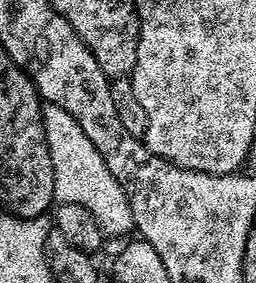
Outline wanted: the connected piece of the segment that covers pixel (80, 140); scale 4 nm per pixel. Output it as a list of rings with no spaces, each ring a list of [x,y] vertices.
[[[46,105],[41,111],[47,148],[51,152],[51,164],[55,176],[53,193],[58,203],[79,204],[85,206],[91,216],[99,224],[102,235],[125,234],[134,229],[131,204],[125,195],[125,187],[111,176],[111,168],[103,164],[103,156],[99,156],[95,144],[87,140],[83,128],[63,108]]]

